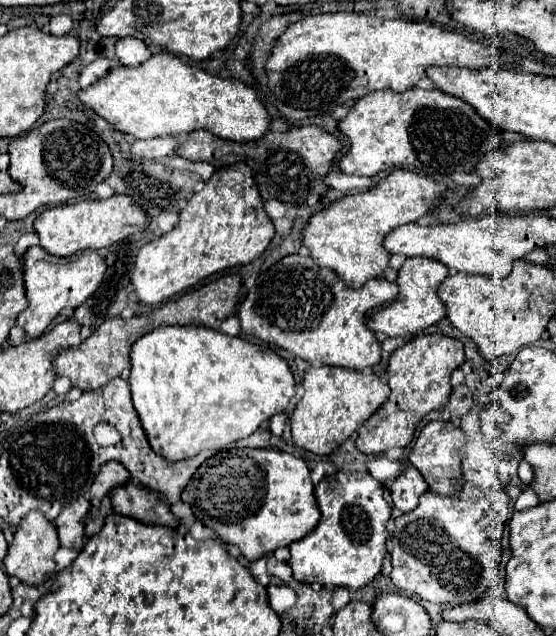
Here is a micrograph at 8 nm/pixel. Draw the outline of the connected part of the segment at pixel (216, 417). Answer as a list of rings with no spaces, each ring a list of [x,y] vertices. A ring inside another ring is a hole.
[[[203,325],[157,327],[135,341],[131,349],[129,385],[133,405],[153,451],[169,461],[193,457],[203,449],[219,451],[243,437],[249,437],[263,421],[285,411],[289,399],[295,395],[291,369],[273,349],[265,347],[263,351],[261,345],[241,337],[229,337]]]

